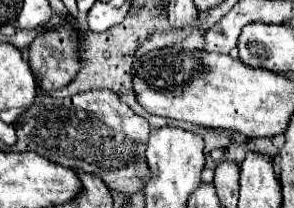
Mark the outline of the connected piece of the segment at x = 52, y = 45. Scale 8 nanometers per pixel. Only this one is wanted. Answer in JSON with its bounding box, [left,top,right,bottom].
[29,21,79,91]

